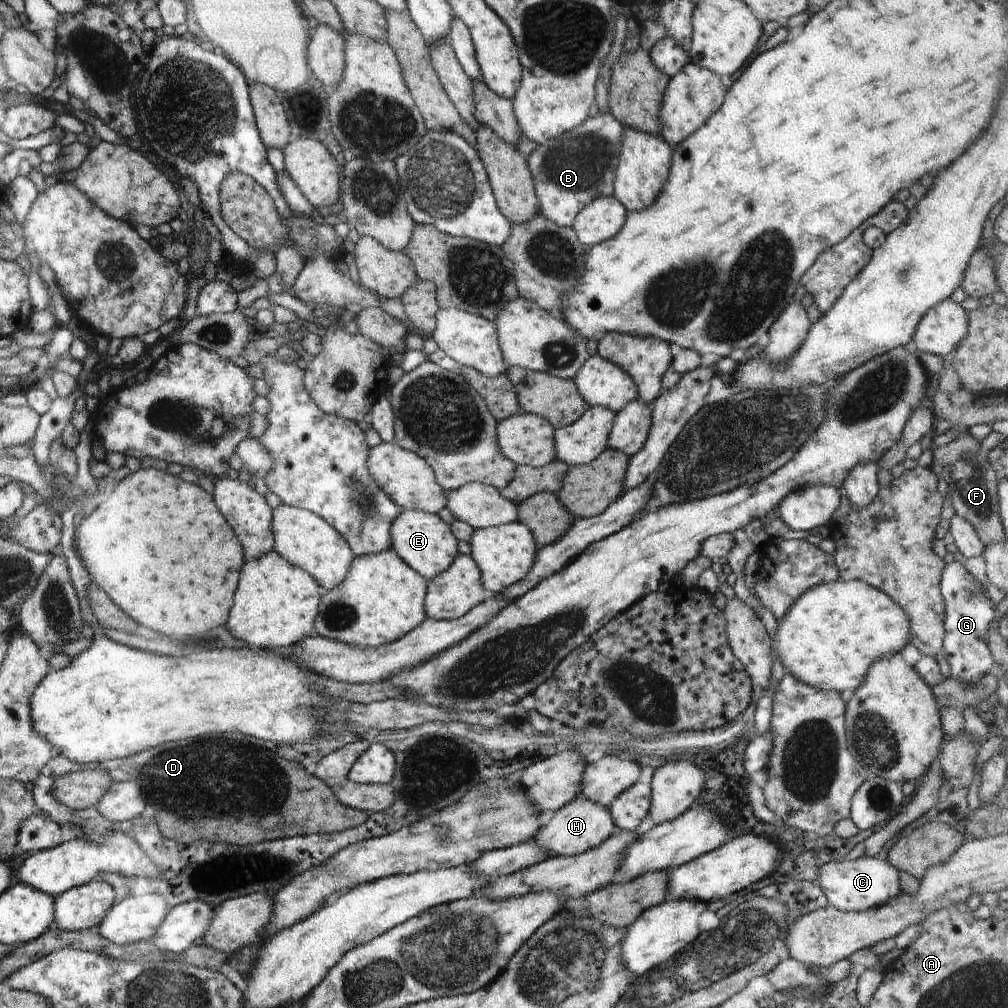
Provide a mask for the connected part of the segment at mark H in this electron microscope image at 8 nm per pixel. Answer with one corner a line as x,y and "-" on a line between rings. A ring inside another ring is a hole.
580,795
554,812
554,816
548,820
548,824
540,826
534,839
536,844
540,848
544,848
551,856
576,856
590,848
600,846
616,831
609,808

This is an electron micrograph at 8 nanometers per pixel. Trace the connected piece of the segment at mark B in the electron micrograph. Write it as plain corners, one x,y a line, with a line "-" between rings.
608,111
606,114
598,113
586,118
576,126
576,130
564,132
544,144
538,145
524,134
520,136
517,149
526,158
535,181
542,216
558,226
572,227
578,212
584,206
594,202
596,198
613,196
612,184
620,160
624,128

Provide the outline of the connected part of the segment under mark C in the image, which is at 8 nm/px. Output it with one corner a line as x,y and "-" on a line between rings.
864,855
856,859
832,860
818,868
816,883
822,888
822,894
830,905
845,912
864,912
870,908
878,908
888,900
901,894
899,870
887,860

